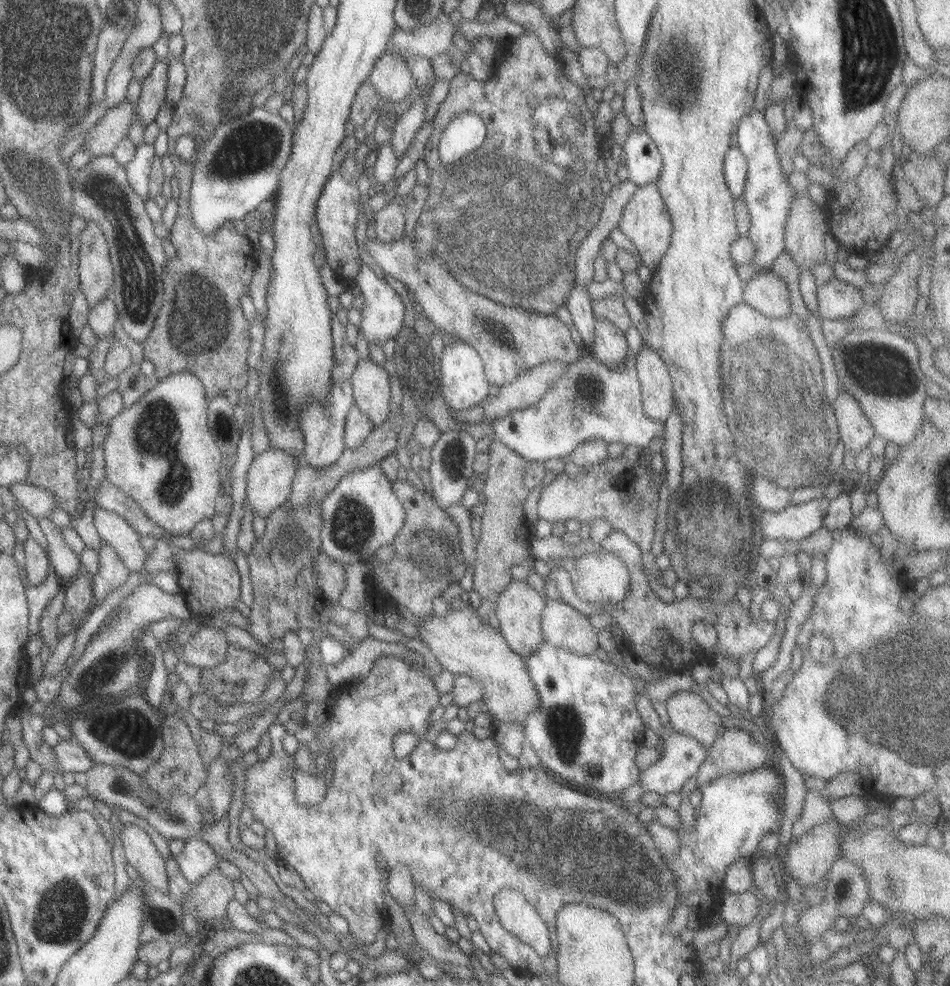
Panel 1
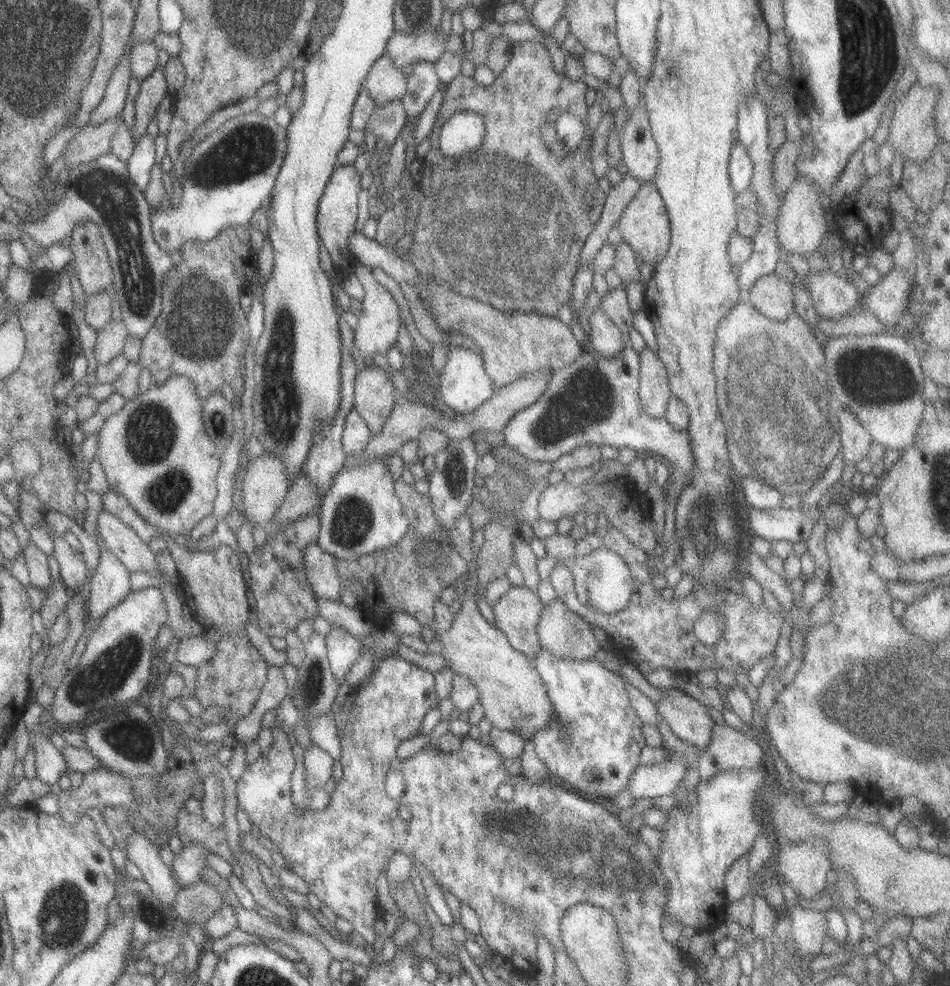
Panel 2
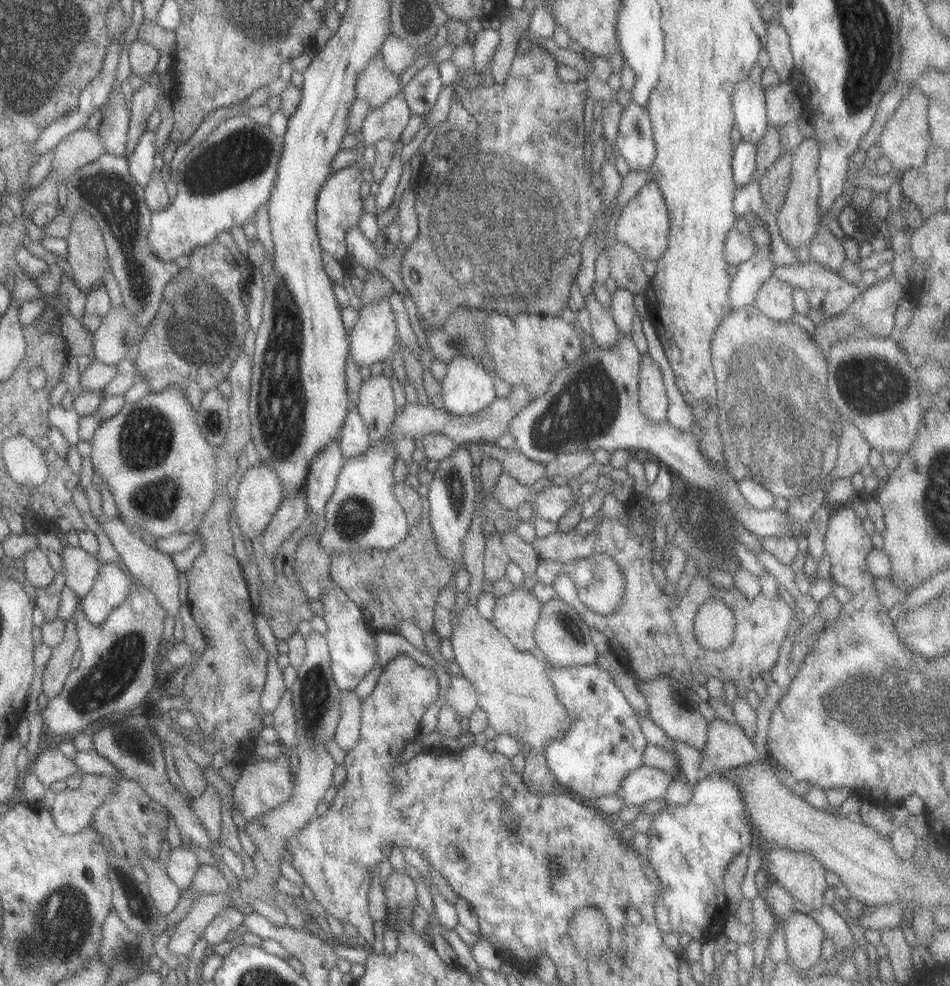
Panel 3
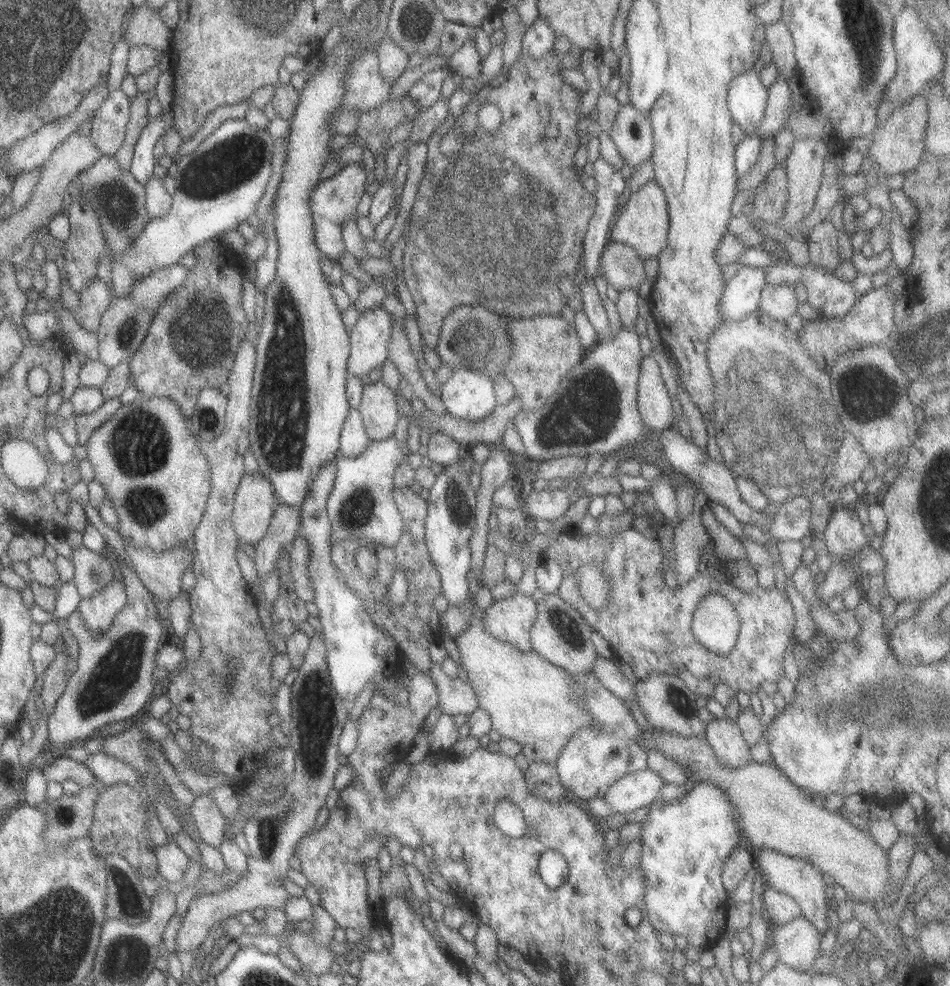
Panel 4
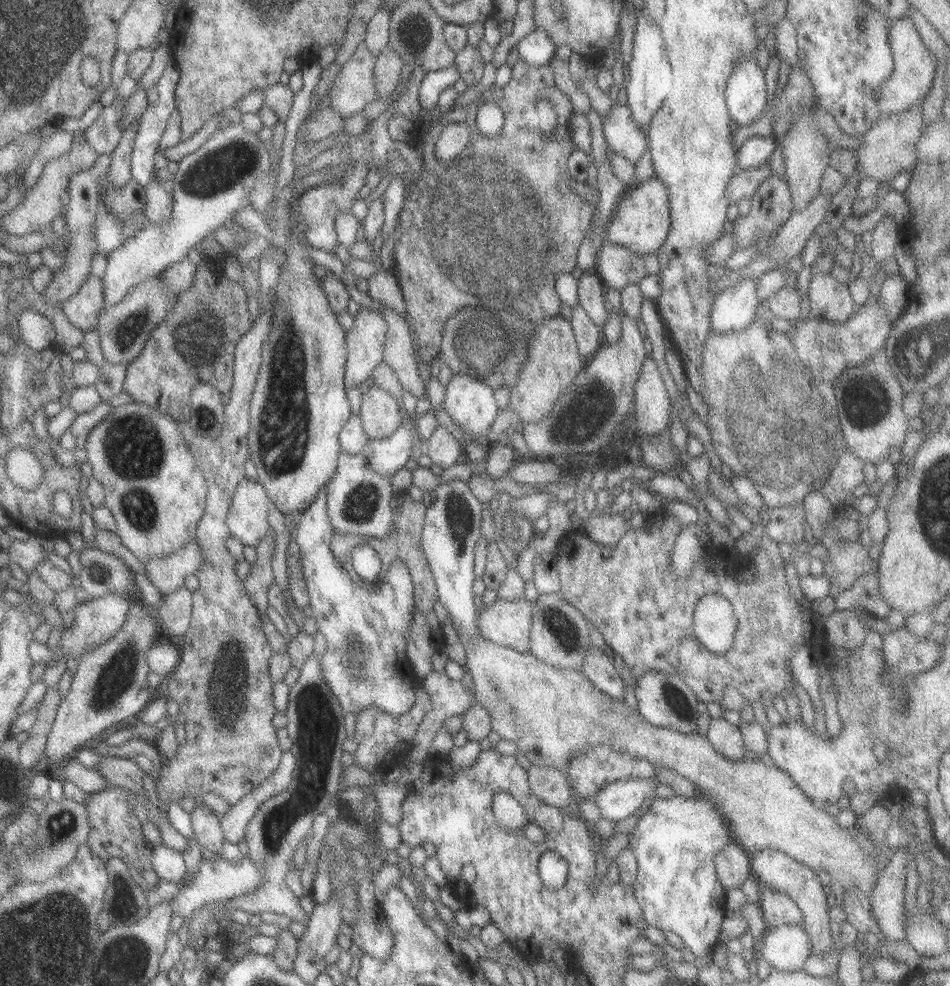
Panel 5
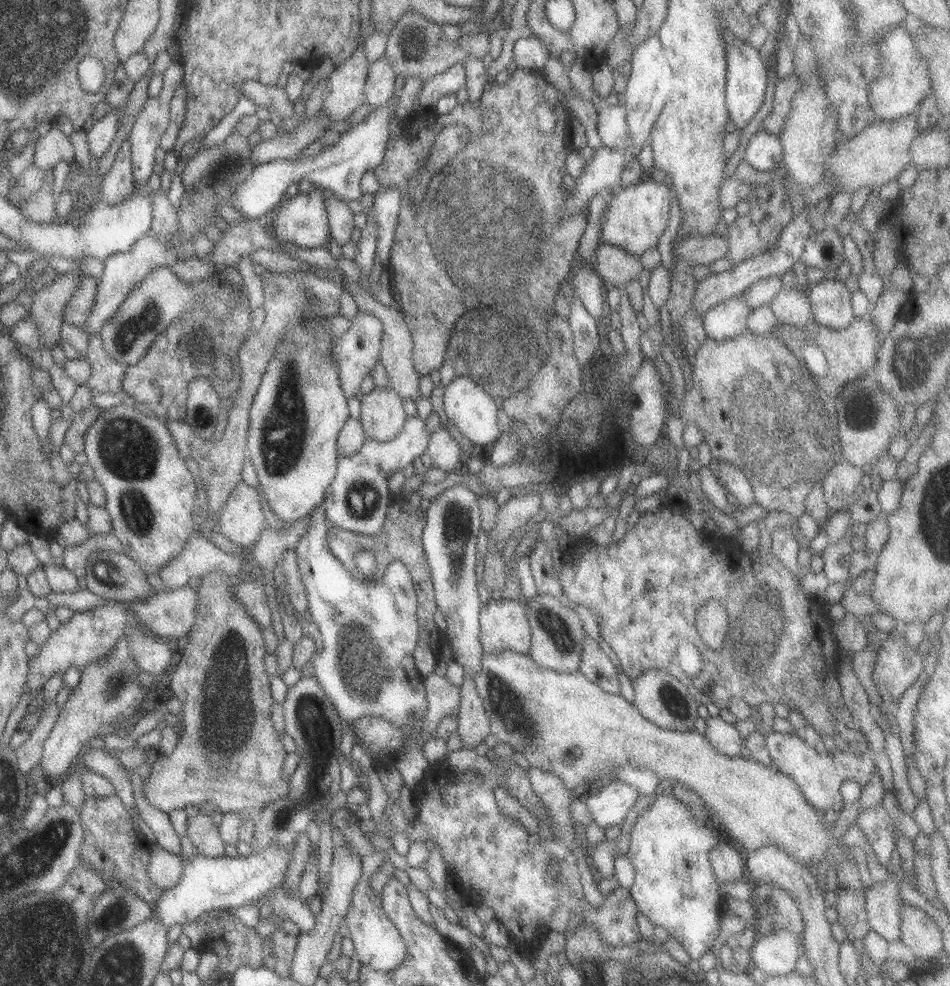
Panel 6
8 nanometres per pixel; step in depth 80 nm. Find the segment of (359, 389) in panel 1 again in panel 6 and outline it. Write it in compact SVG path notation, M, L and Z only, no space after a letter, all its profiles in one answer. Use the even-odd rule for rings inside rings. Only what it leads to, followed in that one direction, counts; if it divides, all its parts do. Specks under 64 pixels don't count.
M377 387L368 394L359 394L359 425L366 439L379 443L399 435L406 415L402 411L402 398L388 387Z

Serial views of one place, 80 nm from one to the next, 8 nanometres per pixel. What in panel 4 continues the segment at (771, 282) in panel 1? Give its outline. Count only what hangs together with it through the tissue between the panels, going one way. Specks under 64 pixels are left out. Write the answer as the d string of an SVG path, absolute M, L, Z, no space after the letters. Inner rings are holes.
M765 284L758 307L773 320L782 321L796 314L797 303L792 285Z

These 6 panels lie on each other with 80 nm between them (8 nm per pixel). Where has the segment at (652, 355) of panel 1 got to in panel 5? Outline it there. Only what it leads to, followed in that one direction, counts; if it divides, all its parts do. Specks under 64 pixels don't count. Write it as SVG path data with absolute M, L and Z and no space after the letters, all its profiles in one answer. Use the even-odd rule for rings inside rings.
M651 357L641 365L633 384L633 422L635 434L653 437L669 427L672 407L655 363Z

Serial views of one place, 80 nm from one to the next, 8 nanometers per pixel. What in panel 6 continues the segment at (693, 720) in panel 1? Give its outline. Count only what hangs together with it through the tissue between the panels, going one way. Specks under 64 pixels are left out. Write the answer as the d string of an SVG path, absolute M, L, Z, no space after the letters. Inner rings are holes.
M648 669L640 676L635 677L632 680L634 695L631 700L631 704L638 710L641 716L647 720L647 722L650 722L659 728L672 731L693 730L693 728L687 728L683 720L675 718L675 716L665 708L665 702L663 702L663 698L661 698L661 688L663 688L663 686L667 686L667 680L669 680L669 678L672 678L669 673L659 672L659 670L656 669Z

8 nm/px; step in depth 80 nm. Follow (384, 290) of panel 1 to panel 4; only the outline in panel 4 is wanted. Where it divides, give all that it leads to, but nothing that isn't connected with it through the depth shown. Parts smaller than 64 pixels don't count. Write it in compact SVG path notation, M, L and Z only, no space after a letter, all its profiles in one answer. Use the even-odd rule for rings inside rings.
M379 306L358 312L357 322L348 331L348 345L350 349L346 360L346 375L360 379L386 360L387 343L391 329L391 316Z

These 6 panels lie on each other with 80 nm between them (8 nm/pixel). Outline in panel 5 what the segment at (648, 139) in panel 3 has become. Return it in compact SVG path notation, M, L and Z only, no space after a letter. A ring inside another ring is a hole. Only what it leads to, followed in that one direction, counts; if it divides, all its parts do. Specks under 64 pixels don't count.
M615 104L602 116L601 130L606 148L634 163L646 148L646 133L631 120L624 104Z

